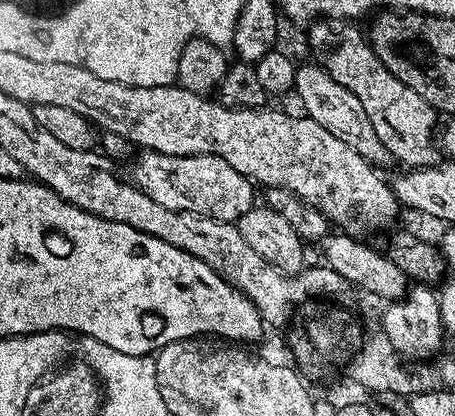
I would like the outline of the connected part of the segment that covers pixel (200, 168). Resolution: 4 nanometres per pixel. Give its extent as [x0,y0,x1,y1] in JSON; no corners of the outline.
[128,150,255,223]

